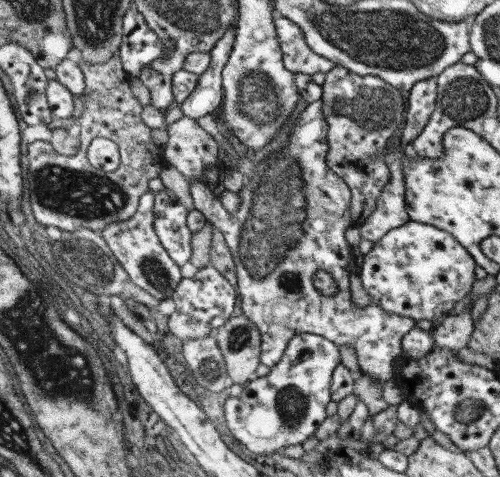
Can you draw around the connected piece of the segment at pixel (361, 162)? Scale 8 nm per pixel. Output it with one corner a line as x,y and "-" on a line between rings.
338,65
326,73
322,88
323,113
328,127
327,165
350,187
352,222
362,224
377,207
378,195
390,180
389,167
374,159
384,151
398,126
405,122
405,102
398,88
378,76
359,76

